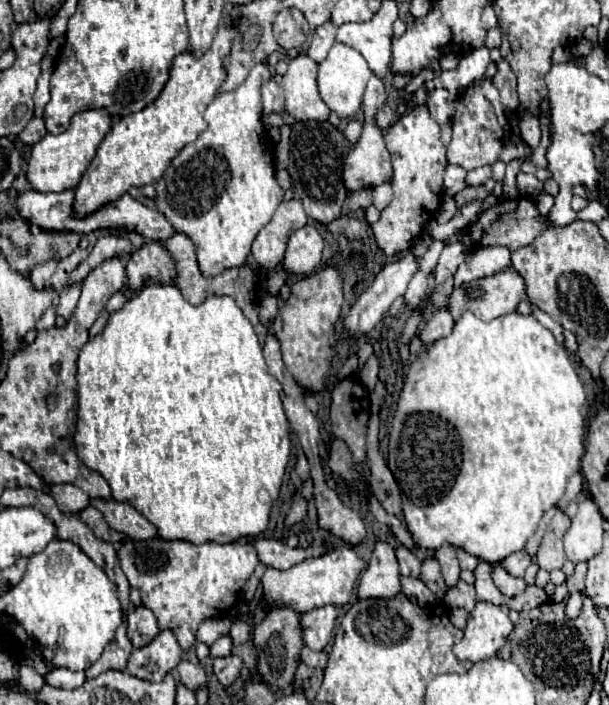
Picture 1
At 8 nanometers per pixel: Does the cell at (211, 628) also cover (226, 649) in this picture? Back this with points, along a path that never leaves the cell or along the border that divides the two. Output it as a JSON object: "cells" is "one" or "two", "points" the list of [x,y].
{"cells":"two","points":[[209,646],[212,645],[214,641],[220,639],[220,637],[223,637],[224,635],[228,634]]}

